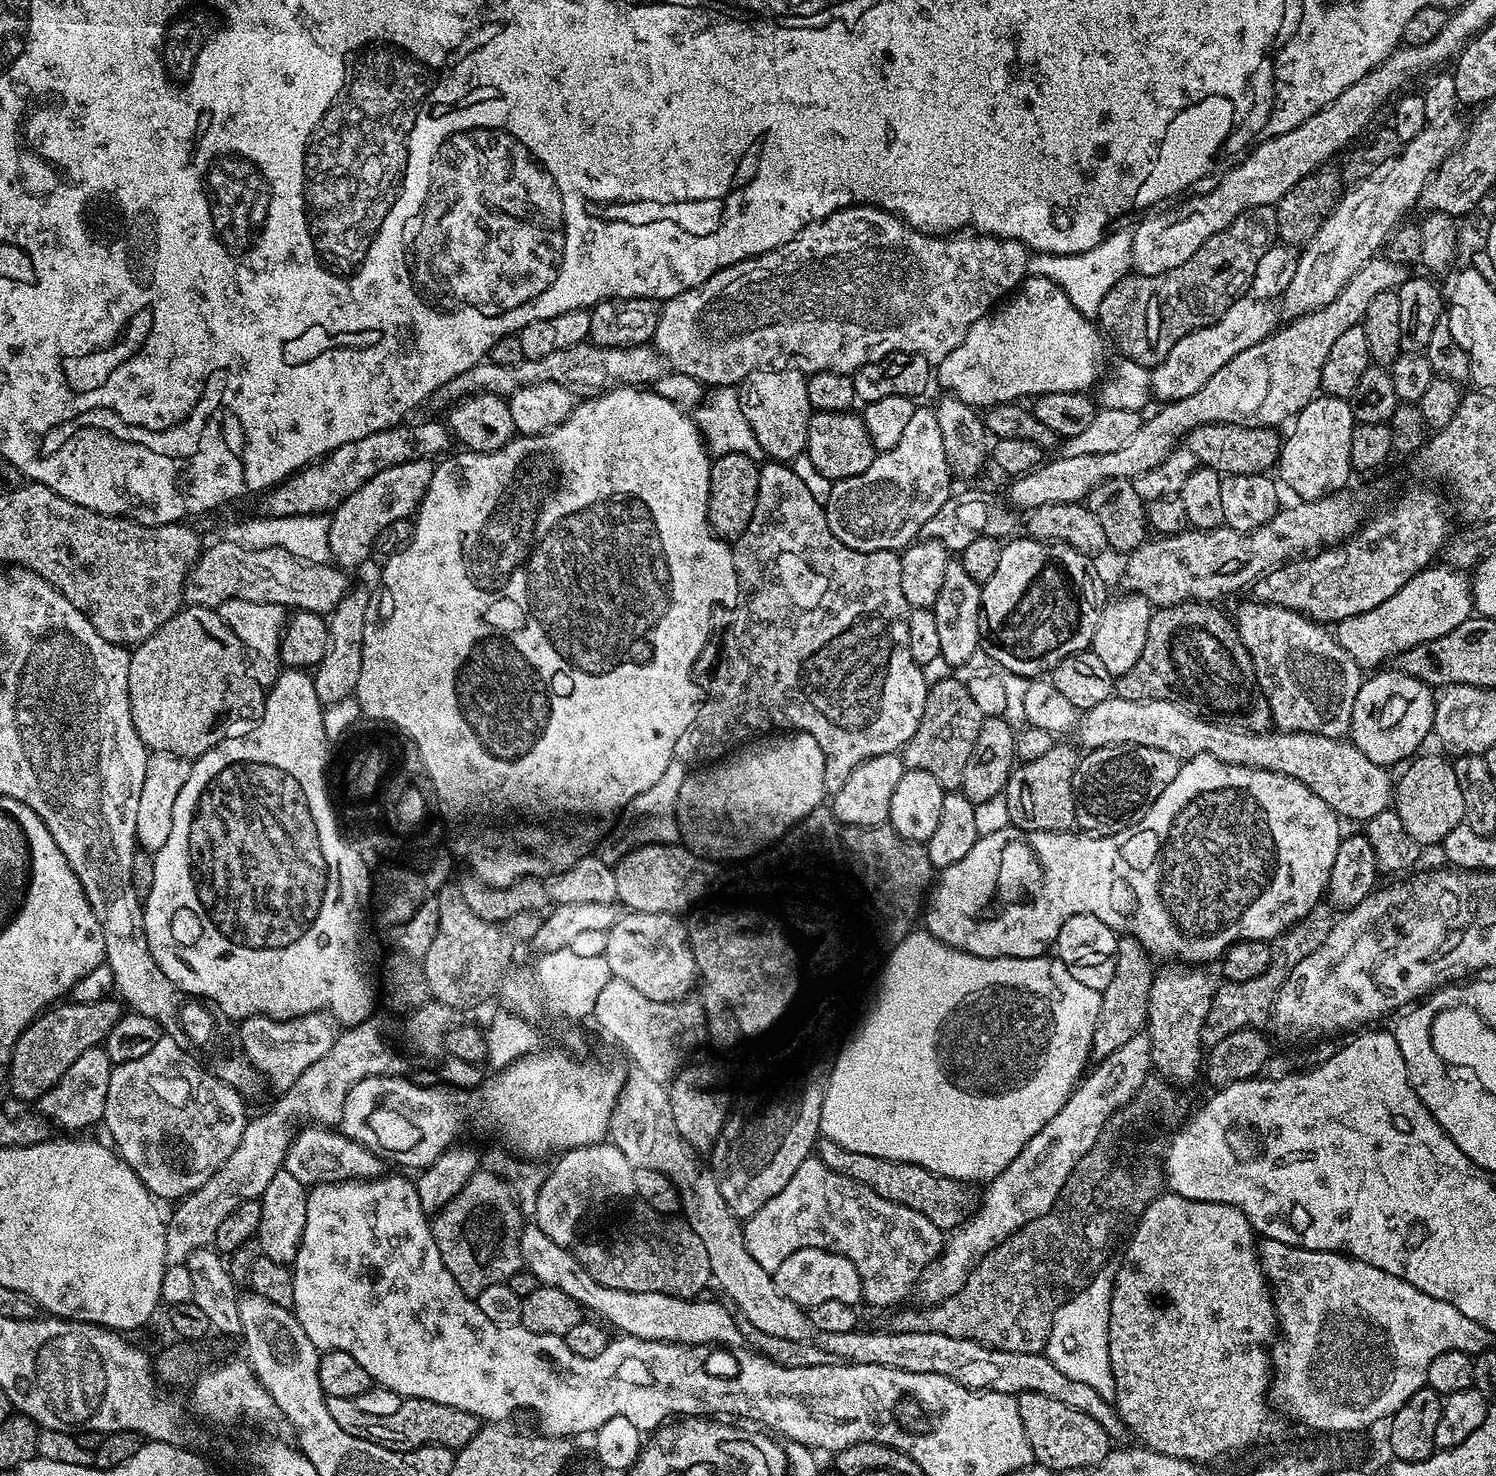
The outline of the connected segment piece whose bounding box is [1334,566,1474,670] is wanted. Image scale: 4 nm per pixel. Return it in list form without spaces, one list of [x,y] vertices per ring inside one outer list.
[[[1426,567],[1417,576],[1410,578],[1410,582],[1406,582],[1398,594],[1386,598],[1382,606],[1374,606],[1374,610],[1366,610],[1366,614],[1351,616],[1335,625],[1337,642],[1361,669],[1379,669],[1383,660],[1391,661],[1414,646],[1442,638],[1473,615],[1469,577],[1459,568],[1436,567]]]

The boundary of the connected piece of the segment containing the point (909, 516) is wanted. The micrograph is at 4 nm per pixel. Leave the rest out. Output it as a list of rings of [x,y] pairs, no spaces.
[[[918,406],[910,422],[906,425],[906,431],[894,450],[886,450],[877,454],[874,462],[862,470],[862,474],[854,474],[854,478],[846,478],[833,483],[827,501],[824,504],[824,513],[828,519],[830,530],[838,542],[850,546],[850,550],[862,550],[863,552],[887,552],[899,553],[908,547],[923,533],[926,522],[934,518],[934,514],[953,495],[953,473],[950,471],[946,450],[944,449],[944,435],[938,426],[938,418],[931,407]]]

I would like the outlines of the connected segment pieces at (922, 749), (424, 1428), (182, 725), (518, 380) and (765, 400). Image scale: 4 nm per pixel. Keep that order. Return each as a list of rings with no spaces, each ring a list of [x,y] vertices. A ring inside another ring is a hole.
[[[963,679],[940,680],[937,684],[935,681],[928,690],[922,722],[918,722],[918,730],[914,730],[912,737],[903,746],[905,769],[926,770],[938,778],[945,790],[959,789],[966,762],[970,762],[974,742],[978,742],[978,730],[982,730],[985,719]]]
[[[329,1396],[328,1409],[334,1422],[338,1422],[338,1426],[342,1426],[342,1430],[346,1430],[346,1434],[350,1434],[354,1438],[362,1438],[366,1442],[374,1442],[397,1454],[409,1452],[411,1448],[421,1448],[431,1444],[459,1450],[465,1448],[482,1427],[481,1421],[477,1420],[475,1416],[429,1400],[405,1399],[398,1406],[396,1413],[390,1414],[386,1418],[365,1414],[362,1410],[358,1410],[355,1400],[346,1398]]]
[[[195,606],[180,611],[160,627],[150,638],[131,649],[128,697],[130,714],[138,738],[152,752],[169,752],[175,756],[195,758],[206,754],[222,738],[216,727],[223,720],[232,720],[252,707],[263,705],[265,689],[248,673],[248,662],[242,642],[222,622],[219,611]]]
[[[585,342],[570,346],[566,350],[554,350],[554,354],[546,354],[546,358],[524,359],[514,366],[498,366],[491,362],[475,364],[470,370],[458,374],[458,378],[445,384],[442,390],[452,400],[477,392],[489,392],[507,398],[522,386],[534,386],[538,382],[558,382],[558,386],[566,386],[577,397],[591,398],[620,385],[644,386],[655,382],[662,379],[669,368],[670,365],[662,353],[648,344],[635,344],[629,348],[603,348]]]
[[[778,368],[752,372],[738,385],[742,414],[758,438],[764,456],[776,462],[791,462],[805,455],[808,446],[808,427],[814,409],[806,394],[808,385],[805,373],[797,368]]]

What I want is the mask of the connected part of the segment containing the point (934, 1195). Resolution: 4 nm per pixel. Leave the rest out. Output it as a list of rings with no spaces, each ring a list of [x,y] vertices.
[[[827,1138],[819,1141],[818,1158],[830,1170],[841,1172],[855,1184],[874,1190],[874,1194],[895,1204],[905,1204],[910,1210],[918,1210],[918,1214],[926,1214],[926,1218],[930,1218],[930,1222],[934,1222],[934,1226],[941,1230],[959,1228],[974,1211],[974,1200],[972,1204],[972,1196],[964,1189],[967,1187],[961,1181],[934,1174],[921,1164],[903,1164],[874,1158],[870,1154],[858,1154],[838,1146],[838,1142]]]

